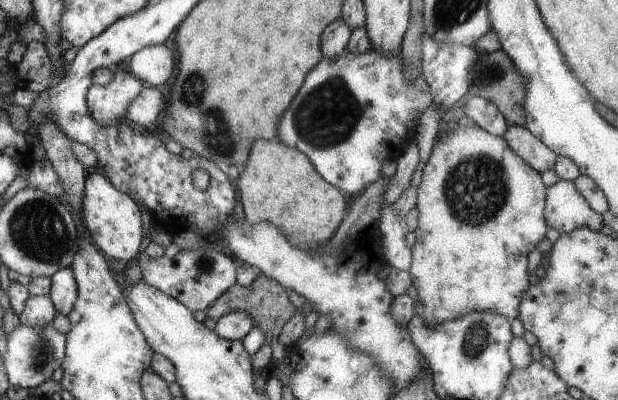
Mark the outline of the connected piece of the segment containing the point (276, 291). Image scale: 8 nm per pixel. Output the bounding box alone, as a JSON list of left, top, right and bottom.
[206,273,297,343]

